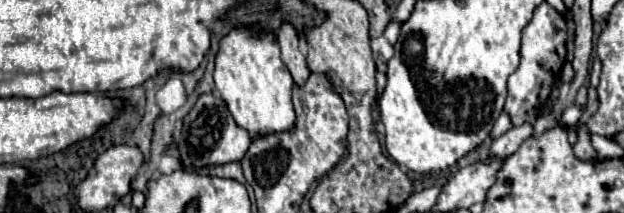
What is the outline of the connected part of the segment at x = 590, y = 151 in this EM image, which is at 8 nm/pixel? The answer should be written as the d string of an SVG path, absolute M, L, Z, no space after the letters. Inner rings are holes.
M584 125L578 127L576 133L578 133L578 143L574 145L574 155L576 155L580 161L594 161L594 159L596 159L596 149L594 149L594 147L590 145L590 141L588 141L588 131L586 131L586 127L584 127Z

